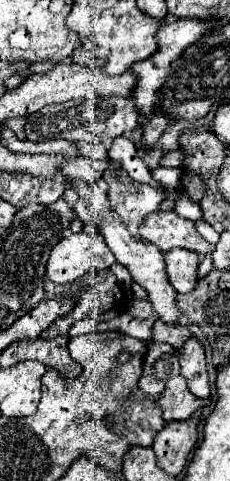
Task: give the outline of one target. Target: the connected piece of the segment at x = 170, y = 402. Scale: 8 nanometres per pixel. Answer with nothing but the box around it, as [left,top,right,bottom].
[157,375,209,423]

